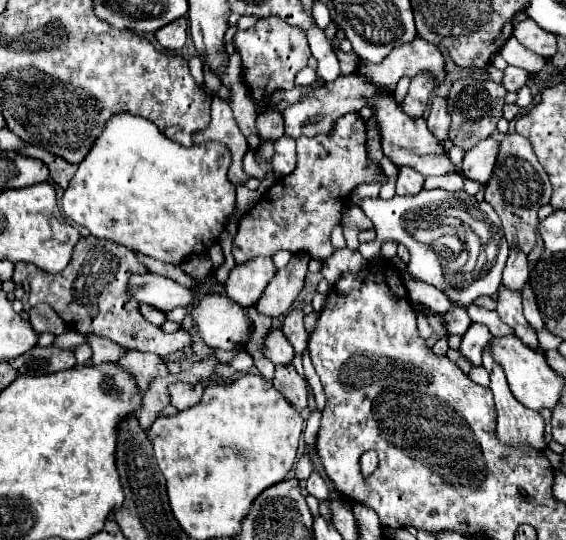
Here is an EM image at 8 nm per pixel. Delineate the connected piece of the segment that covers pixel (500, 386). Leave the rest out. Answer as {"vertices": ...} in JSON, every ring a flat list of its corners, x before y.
{"vertices":[[490,344,484,348,484,366,490,372,490,390,494,394,496,412,498,412,498,438,500,438,500,442,512,444,512,446,518,446,518,444,522,444,522,446,534,446,538,450,544,450,546,442,544,442,544,420,542,420,542,416,538,412,522,406,514,398,514,394,508,388,508,382,506,382,502,366,492,358]]}

